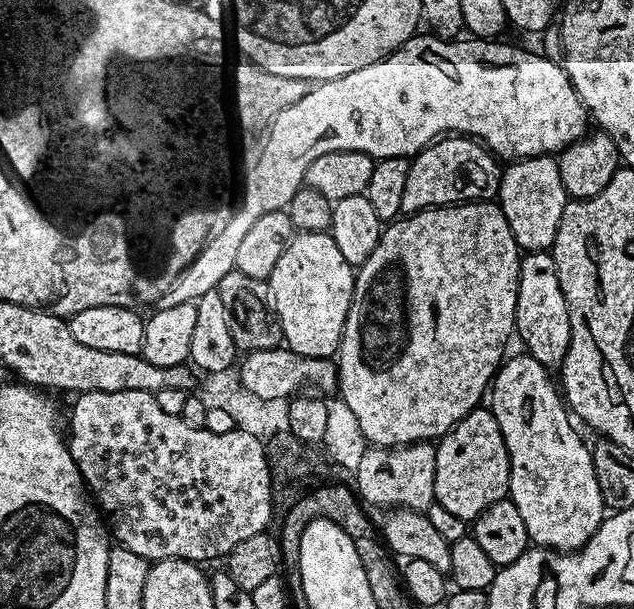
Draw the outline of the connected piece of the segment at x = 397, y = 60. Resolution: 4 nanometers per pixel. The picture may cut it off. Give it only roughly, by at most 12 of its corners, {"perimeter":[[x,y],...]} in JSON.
{"perimeter":[[417,33],[267,126],[232,215],[159,306],[236,270],[310,161],[565,151],[589,113],[563,66]]}

